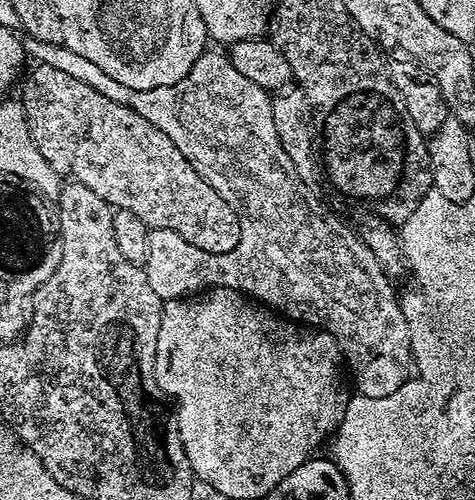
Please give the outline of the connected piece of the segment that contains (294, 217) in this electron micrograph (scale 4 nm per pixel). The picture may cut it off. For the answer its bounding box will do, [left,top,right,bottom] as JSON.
[23,37,410,398]

